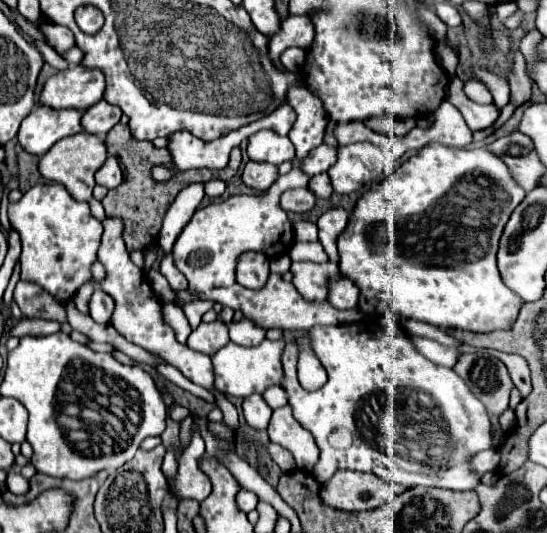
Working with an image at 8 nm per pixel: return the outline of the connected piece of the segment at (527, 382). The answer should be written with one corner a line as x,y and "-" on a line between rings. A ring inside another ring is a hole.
501,352
501,362
507,366
515,388
521,392
521,396
525,398
531,390
531,378
529,378
529,366
525,362
525,358
517,356
517,354
505,354

